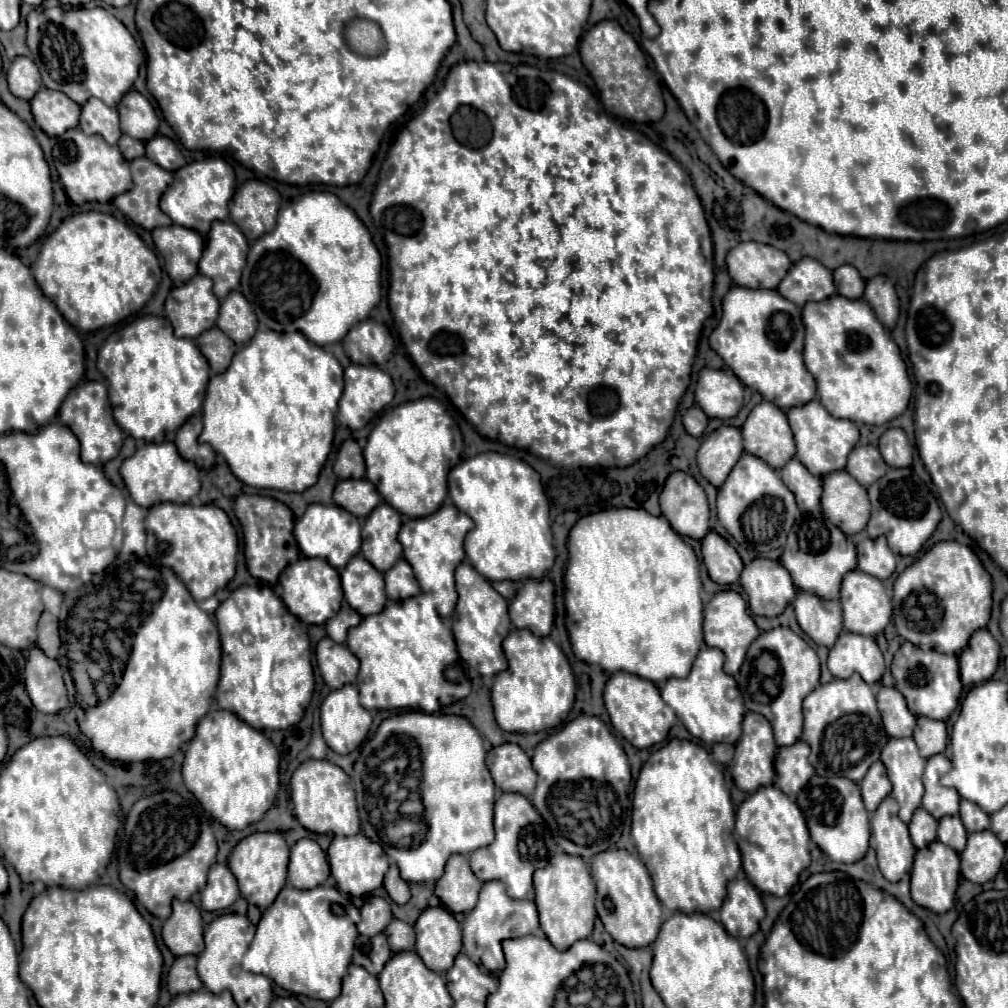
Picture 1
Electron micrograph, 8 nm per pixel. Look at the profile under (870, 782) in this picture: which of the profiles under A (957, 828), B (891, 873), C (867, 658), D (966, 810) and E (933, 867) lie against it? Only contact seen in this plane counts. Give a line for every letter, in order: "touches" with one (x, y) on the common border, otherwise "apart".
A: apart
B: touches (880, 803)
C: apart
D: apart
E: apart

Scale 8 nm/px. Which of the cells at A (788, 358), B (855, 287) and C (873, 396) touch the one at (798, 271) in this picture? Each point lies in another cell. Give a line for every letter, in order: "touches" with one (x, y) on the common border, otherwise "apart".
A: touches (787, 299)
B: touches (833, 281)
C: touches (818, 300)

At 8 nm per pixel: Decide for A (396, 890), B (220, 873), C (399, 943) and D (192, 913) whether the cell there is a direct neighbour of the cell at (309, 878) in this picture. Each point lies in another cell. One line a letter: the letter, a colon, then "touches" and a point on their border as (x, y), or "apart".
A: apart
B: apart
C: apart
D: apart

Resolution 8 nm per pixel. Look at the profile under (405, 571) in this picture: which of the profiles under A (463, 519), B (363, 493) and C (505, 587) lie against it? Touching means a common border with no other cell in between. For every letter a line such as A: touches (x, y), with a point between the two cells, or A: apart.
A: touches (412, 570)
B: apart
C: apart

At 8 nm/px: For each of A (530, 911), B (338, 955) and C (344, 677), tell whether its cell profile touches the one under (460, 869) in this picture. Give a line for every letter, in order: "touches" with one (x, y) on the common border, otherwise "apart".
A: touches (476, 901)
B: apart
C: apart

